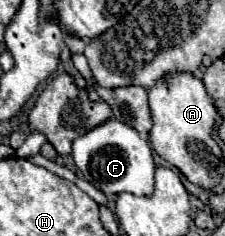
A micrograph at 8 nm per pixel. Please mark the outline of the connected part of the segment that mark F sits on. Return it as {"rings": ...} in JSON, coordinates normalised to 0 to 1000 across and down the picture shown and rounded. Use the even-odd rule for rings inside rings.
{"rings":[[[480,500],[462,525],[409,542],[400,559],[347,576],[320,602],[320,669],[373,754],[444,797],[462,822],[524,822],[524,814],[587,814],[604,831],[658,831],[684,797],[684,678],[658,593],[622,576],[613,551],[587,534]]]}

